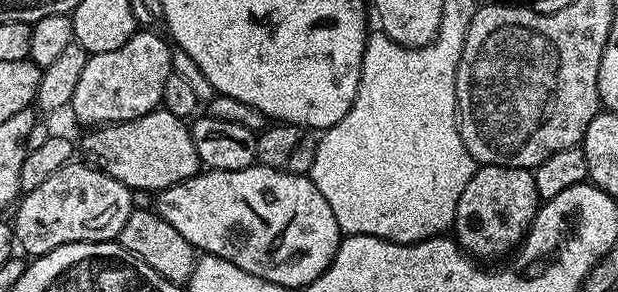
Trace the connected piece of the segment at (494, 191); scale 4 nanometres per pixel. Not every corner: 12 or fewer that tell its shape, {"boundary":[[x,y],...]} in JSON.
{"boundary":[[479,165],[453,237],[475,259],[522,245],[533,169]]}

